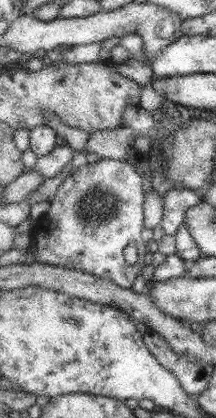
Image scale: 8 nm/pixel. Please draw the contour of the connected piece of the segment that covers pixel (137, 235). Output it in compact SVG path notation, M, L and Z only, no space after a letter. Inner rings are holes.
M100 159L96 163L89 163L77 172L70 174L58 188L55 197L50 201L50 209L39 222L39 232L35 234L35 250L31 252L33 261L94 274L99 278L109 279L125 289L131 289L135 281L145 268L145 244L143 230L145 230L145 216L143 204L148 190L146 181L134 164L125 161ZM135 242L139 258L133 265L125 262L125 248Z

